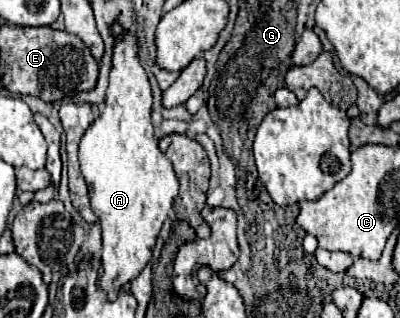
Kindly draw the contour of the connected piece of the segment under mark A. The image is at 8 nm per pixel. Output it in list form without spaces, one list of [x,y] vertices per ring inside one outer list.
[[[118,25],[112,27],[112,33],[118,37],[114,47],[112,71],[110,71],[110,85],[106,91],[106,103],[102,115],[88,127],[80,141],[80,169],[88,185],[90,205],[96,213],[100,227],[102,227],[102,277],[100,287],[106,291],[108,299],[114,301],[118,291],[138,277],[142,267],[148,265],[152,259],[152,249],[162,229],[162,223],[168,217],[174,197],[178,195],[178,179],[174,175],[172,163],[166,155],[158,149],[158,141],[154,137],[154,127],[150,121],[150,107],[152,107],[152,91],[148,83],[148,75],[138,61],[138,45],[136,39],[120,29]]]

